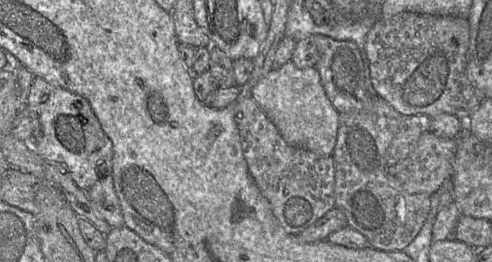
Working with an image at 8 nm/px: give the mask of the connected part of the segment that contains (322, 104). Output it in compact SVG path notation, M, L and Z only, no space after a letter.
M290 60L279 69L270 70L269 73L252 88L250 96L276 126L287 144L322 156L332 156L338 133L339 113L328 99L316 67L299 69L292 60Z

